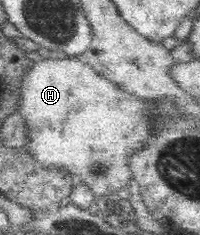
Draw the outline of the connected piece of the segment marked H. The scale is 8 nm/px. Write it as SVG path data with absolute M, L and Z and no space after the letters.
M46 58L36 62L24 77L20 113L28 121L28 135L32 139L24 147L44 166L66 168L72 175L78 175L78 179L82 179L84 184L88 183L88 188L96 196L118 193L120 189L127 189L133 179L128 153L140 149L150 137L148 121L142 119L140 113L152 111L154 107L156 104L148 108L138 97L130 96L114 83L107 81L94 72L84 60Z

